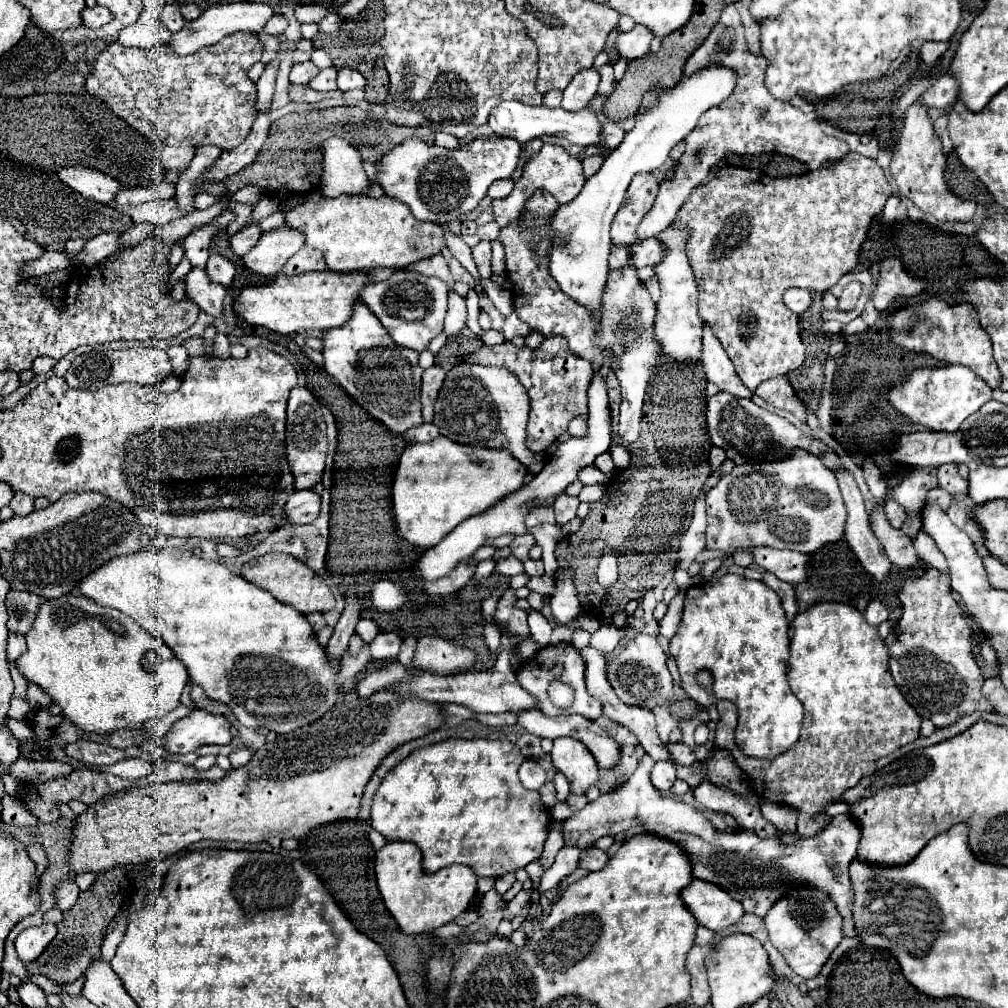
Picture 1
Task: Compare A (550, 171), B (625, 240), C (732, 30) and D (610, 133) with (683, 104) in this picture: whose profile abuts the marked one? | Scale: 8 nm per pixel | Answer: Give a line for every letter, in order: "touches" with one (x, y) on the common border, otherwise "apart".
A: touches (573, 197)
B: touches (622, 202)
C: touches (720, 103)
D: touches (621, 141)

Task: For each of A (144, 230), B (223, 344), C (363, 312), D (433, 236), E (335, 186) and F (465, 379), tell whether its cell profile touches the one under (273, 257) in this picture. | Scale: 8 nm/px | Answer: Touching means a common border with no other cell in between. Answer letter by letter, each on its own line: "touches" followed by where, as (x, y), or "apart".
A: apart
B: apart
C: apart
D: touches (297, 230)
E: apart
F: apart

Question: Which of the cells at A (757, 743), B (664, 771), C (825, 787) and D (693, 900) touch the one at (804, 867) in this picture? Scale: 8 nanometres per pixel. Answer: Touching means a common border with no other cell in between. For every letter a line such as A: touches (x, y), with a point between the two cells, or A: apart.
A: apart
B: touches (650, 779)
C: touches (818, 832)
D: touches (719, 886)

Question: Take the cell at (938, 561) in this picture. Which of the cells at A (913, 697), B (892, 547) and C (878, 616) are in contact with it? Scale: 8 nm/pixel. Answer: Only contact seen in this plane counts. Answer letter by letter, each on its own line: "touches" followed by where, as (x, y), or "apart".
A: touches (937, 569)
B: touches (917, 553)
C: apart

